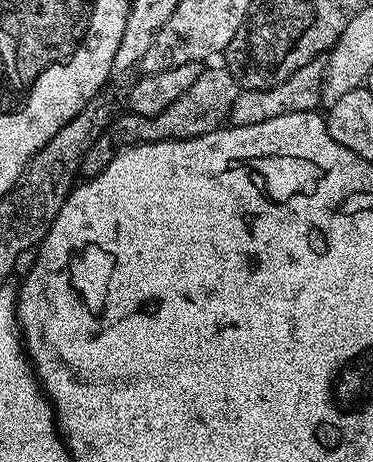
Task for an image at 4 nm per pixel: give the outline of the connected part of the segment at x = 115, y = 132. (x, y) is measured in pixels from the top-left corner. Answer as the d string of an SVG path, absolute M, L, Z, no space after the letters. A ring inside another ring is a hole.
M225 67L210 68L204 68L197 83L193 83L193 87L189 87L189 91L185 91L185 95L181 95L175 102L169 103L169 107L165 107L165 111L161 111L161 115L142 117L130 111L120 112L107 126L105 132L87 146L85 155L79 164L78 176L83 179L95 177L121 149L128 149L148 141L188 141L220 128L230 118L233 99L238 95L240 88L232 79L228 69Z

